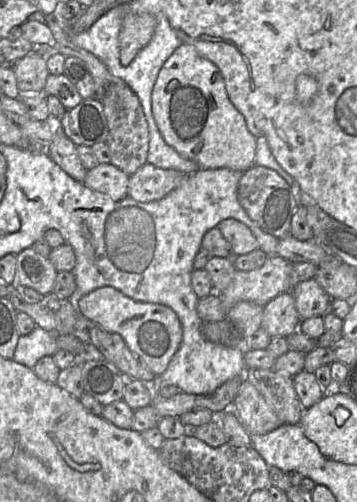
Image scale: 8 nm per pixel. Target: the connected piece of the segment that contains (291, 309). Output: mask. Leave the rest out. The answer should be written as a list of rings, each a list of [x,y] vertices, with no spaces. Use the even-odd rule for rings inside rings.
[[[291,291],[277,295],[263,307],[261,327],[271,337],[287,337],[299,329],[300,323],[301,319]]]

